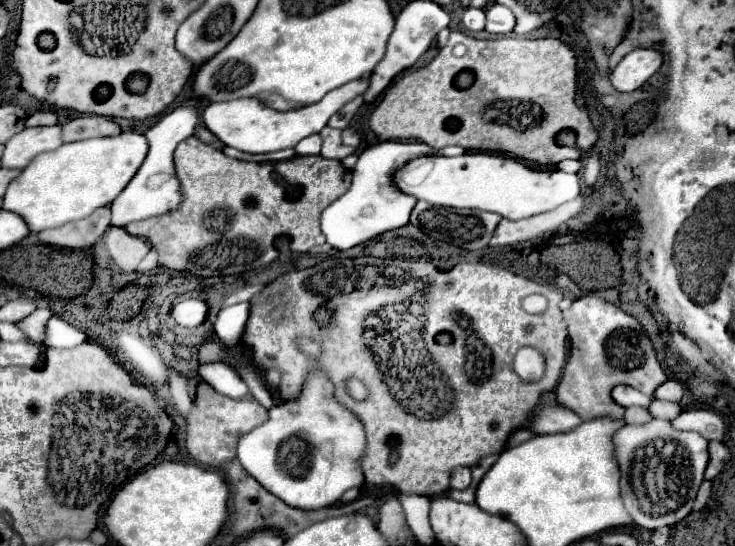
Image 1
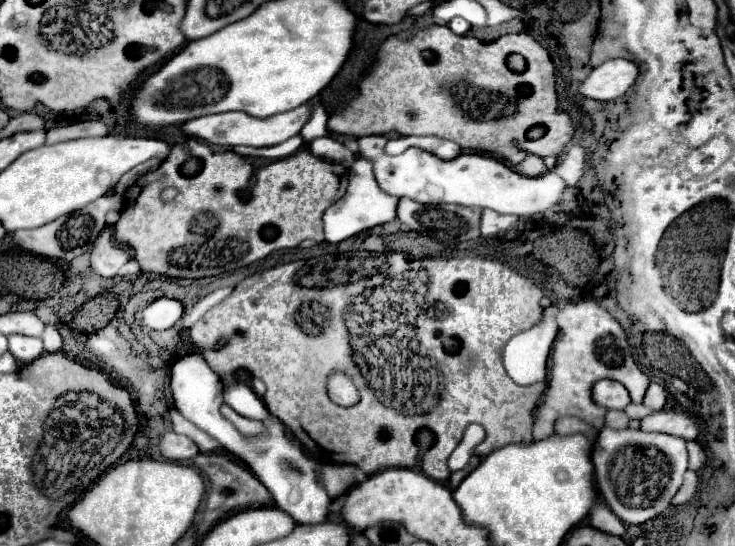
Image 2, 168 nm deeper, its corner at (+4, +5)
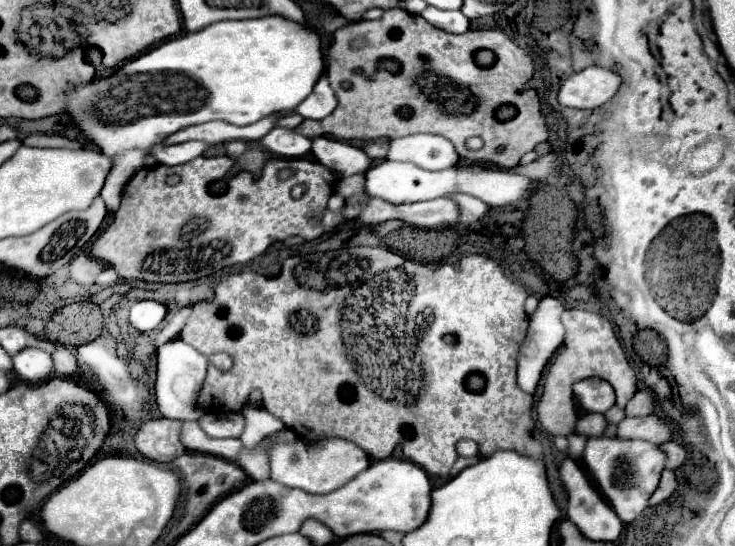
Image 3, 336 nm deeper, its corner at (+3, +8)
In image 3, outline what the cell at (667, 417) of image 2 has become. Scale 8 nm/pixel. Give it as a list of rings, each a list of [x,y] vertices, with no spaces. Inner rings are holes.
[[[655,415],[647,417],[627,417],[619,423],[617,435],[621,439],[645,439],[651,443],[667,443],[673,437],[673,427]]]

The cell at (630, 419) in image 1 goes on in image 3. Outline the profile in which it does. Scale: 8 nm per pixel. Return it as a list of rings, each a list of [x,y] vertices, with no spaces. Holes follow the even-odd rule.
[[[585,413],[585,415],[581,415],[581,419],[575,427],[575,433],[593,437],[593,435],[601,435],[605,429],[607,429],[607,419],[603,413]]]

